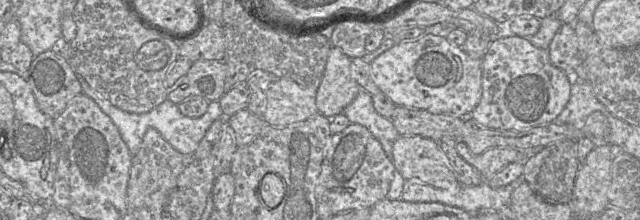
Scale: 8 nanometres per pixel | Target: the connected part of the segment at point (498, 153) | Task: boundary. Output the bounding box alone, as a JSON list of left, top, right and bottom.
[455,140,537,181]

